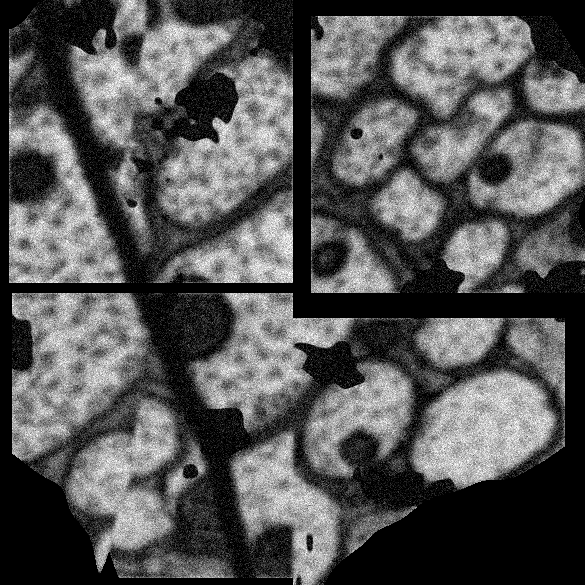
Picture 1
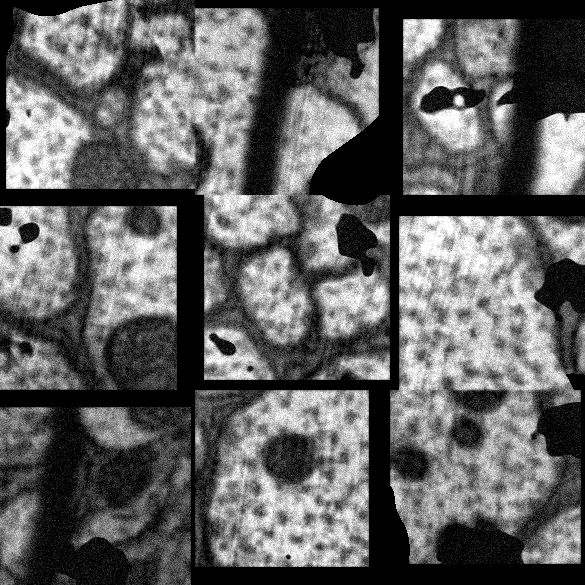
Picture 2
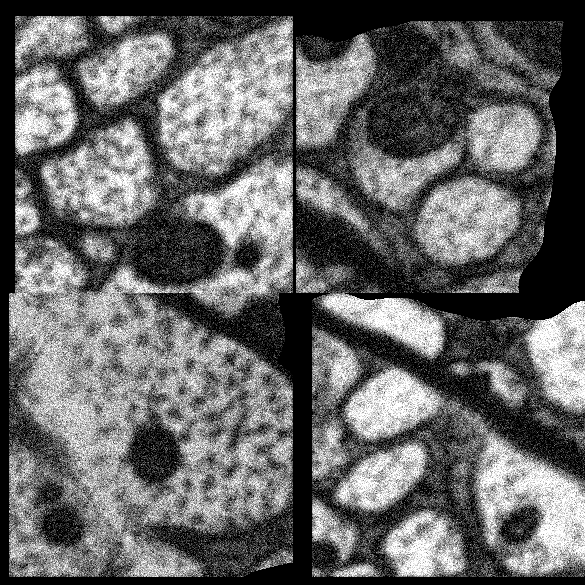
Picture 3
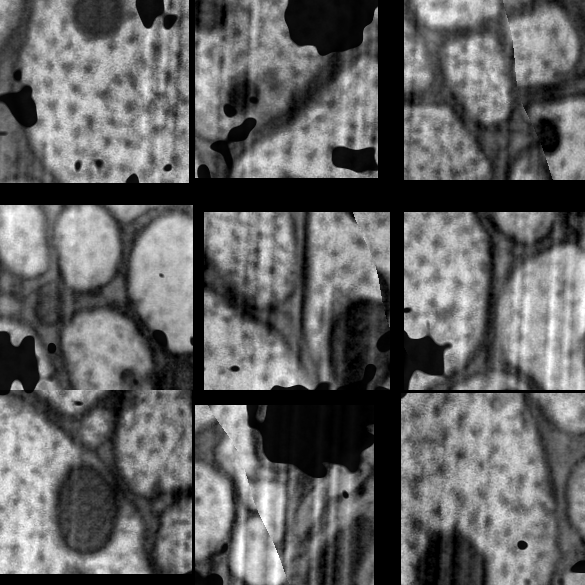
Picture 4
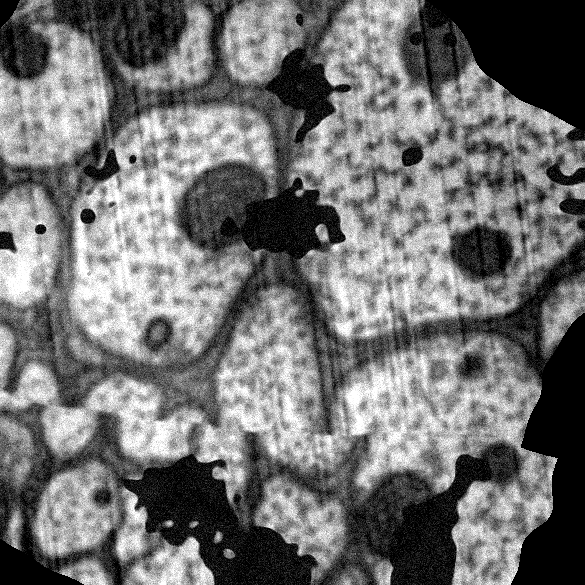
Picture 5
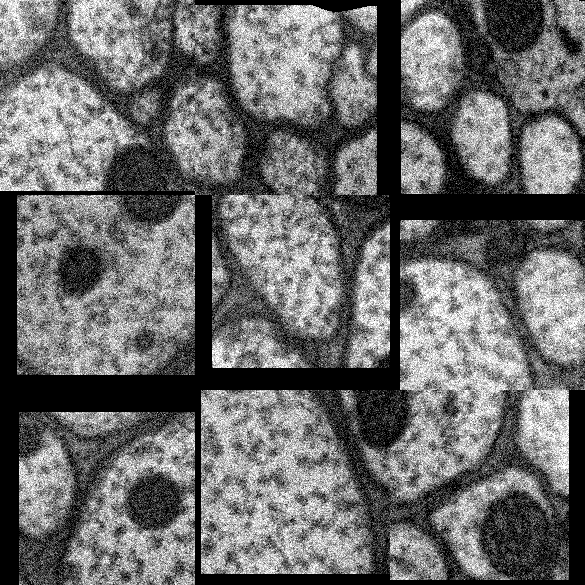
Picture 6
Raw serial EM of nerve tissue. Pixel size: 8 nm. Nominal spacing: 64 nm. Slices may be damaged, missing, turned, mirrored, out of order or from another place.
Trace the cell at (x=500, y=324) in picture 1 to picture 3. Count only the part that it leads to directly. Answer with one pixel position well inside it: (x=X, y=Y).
(x=390, y=403)

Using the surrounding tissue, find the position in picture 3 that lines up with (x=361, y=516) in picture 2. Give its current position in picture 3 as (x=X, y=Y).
(x=207, y=380)

